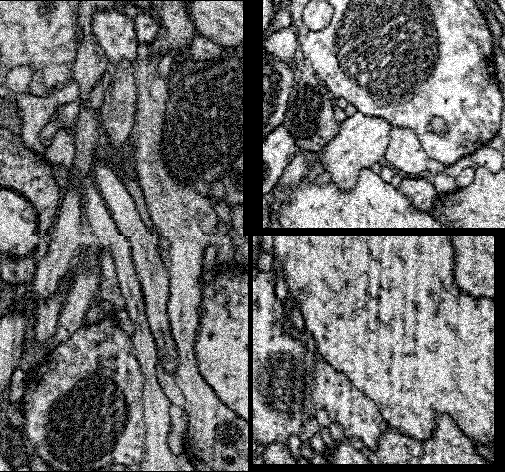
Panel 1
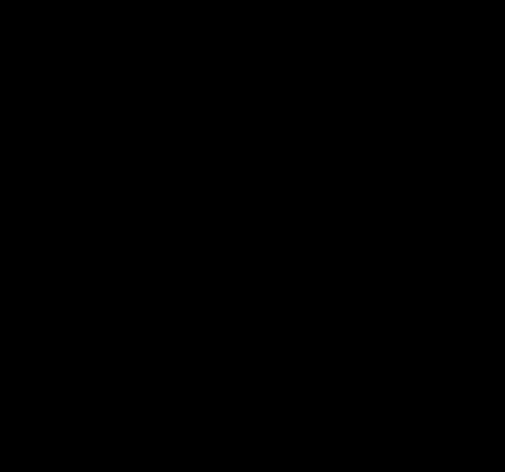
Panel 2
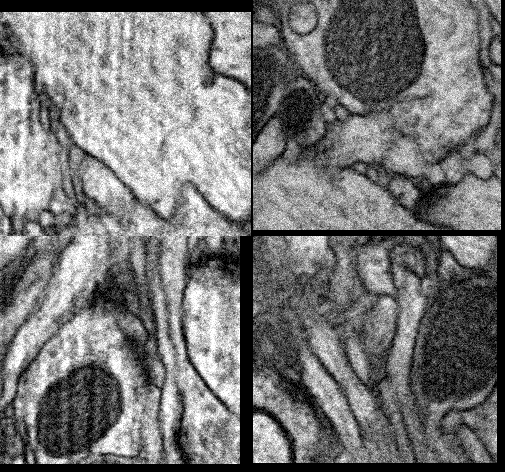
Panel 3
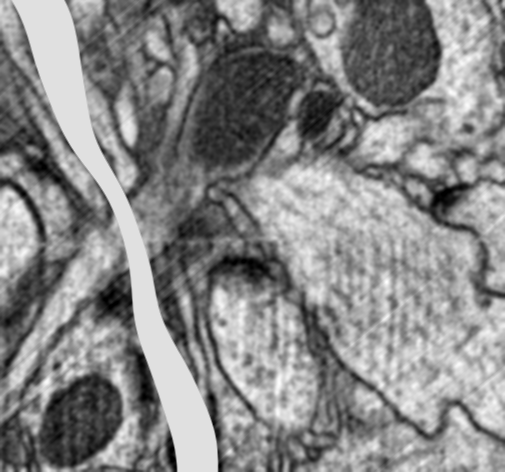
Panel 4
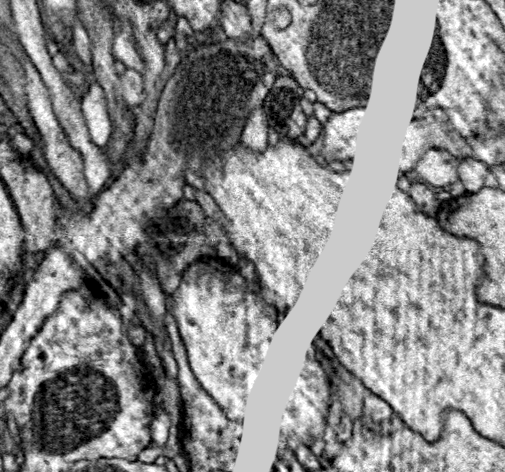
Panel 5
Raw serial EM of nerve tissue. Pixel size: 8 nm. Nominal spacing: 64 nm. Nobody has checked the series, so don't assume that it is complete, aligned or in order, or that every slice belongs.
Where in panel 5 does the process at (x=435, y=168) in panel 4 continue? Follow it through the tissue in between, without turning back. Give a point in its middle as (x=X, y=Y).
(x=438, y=168)

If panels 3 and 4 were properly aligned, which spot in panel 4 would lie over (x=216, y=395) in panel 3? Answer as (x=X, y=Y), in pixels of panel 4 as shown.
(x=245, y=400)

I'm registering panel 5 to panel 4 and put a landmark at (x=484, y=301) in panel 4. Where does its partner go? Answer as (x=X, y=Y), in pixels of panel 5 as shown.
(x=484, y=314)

